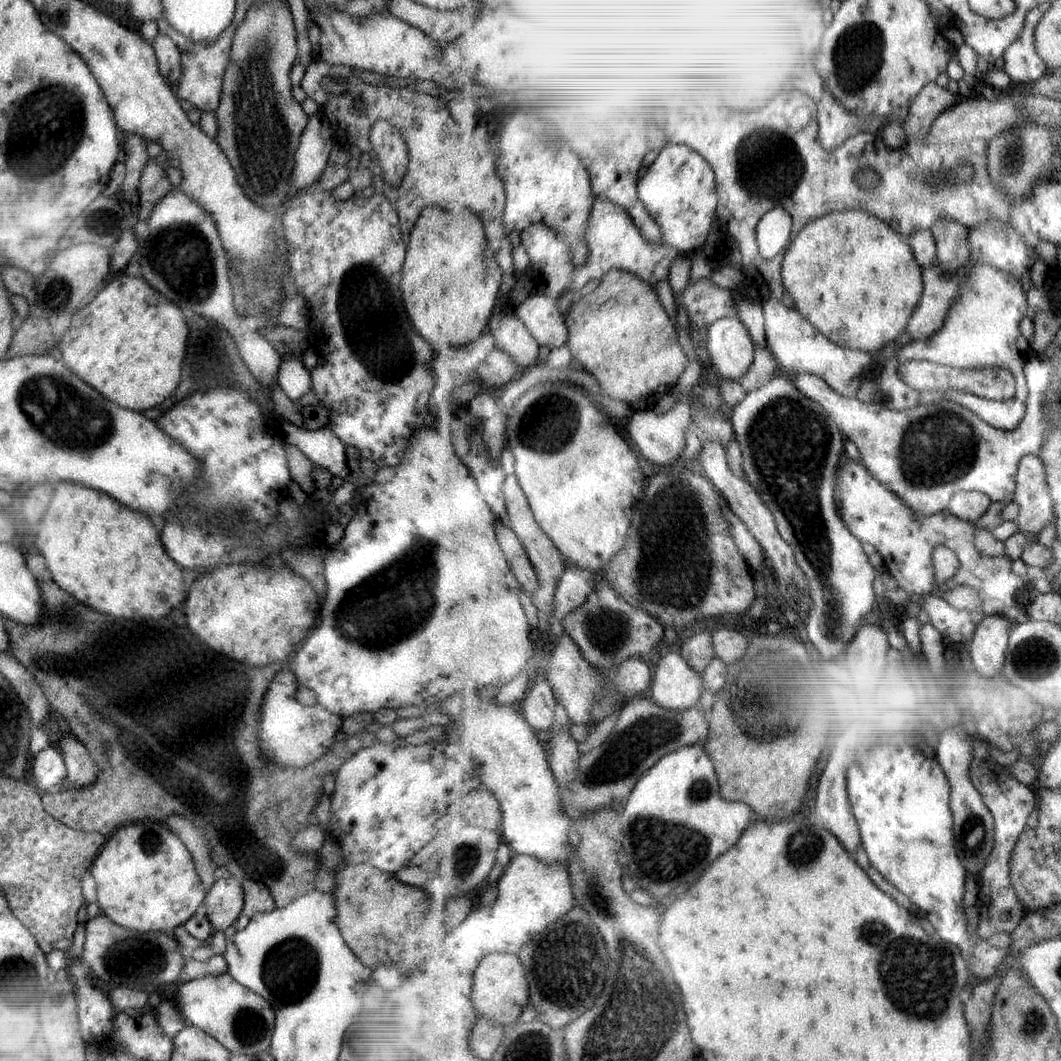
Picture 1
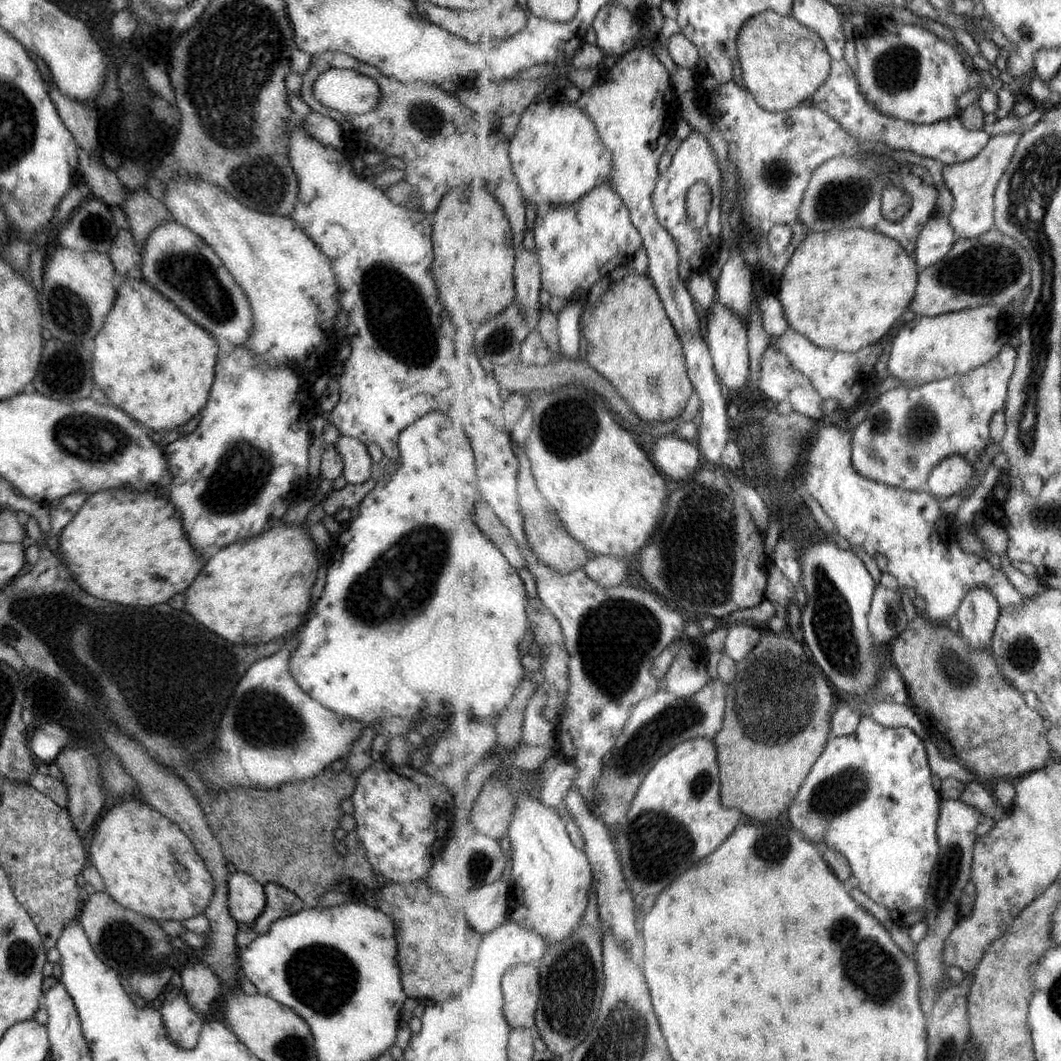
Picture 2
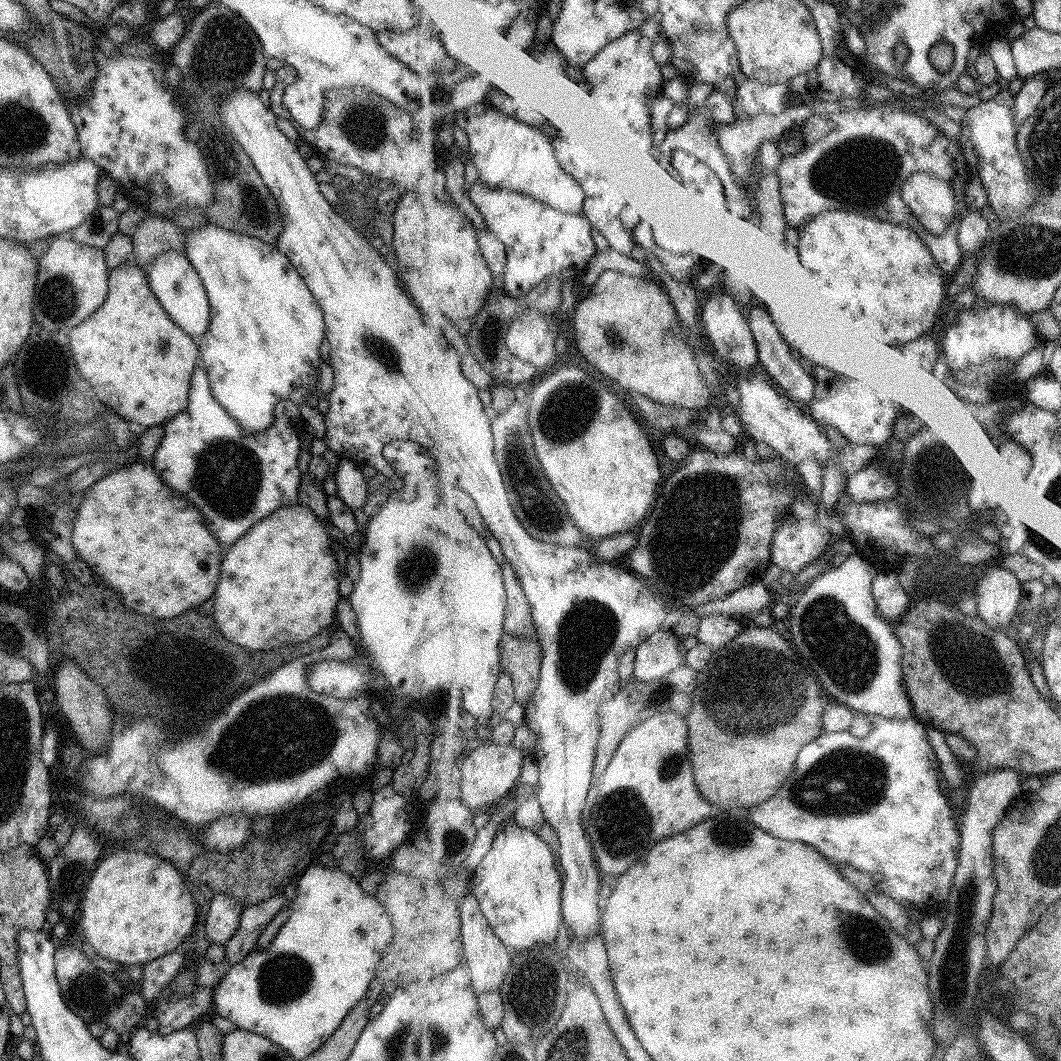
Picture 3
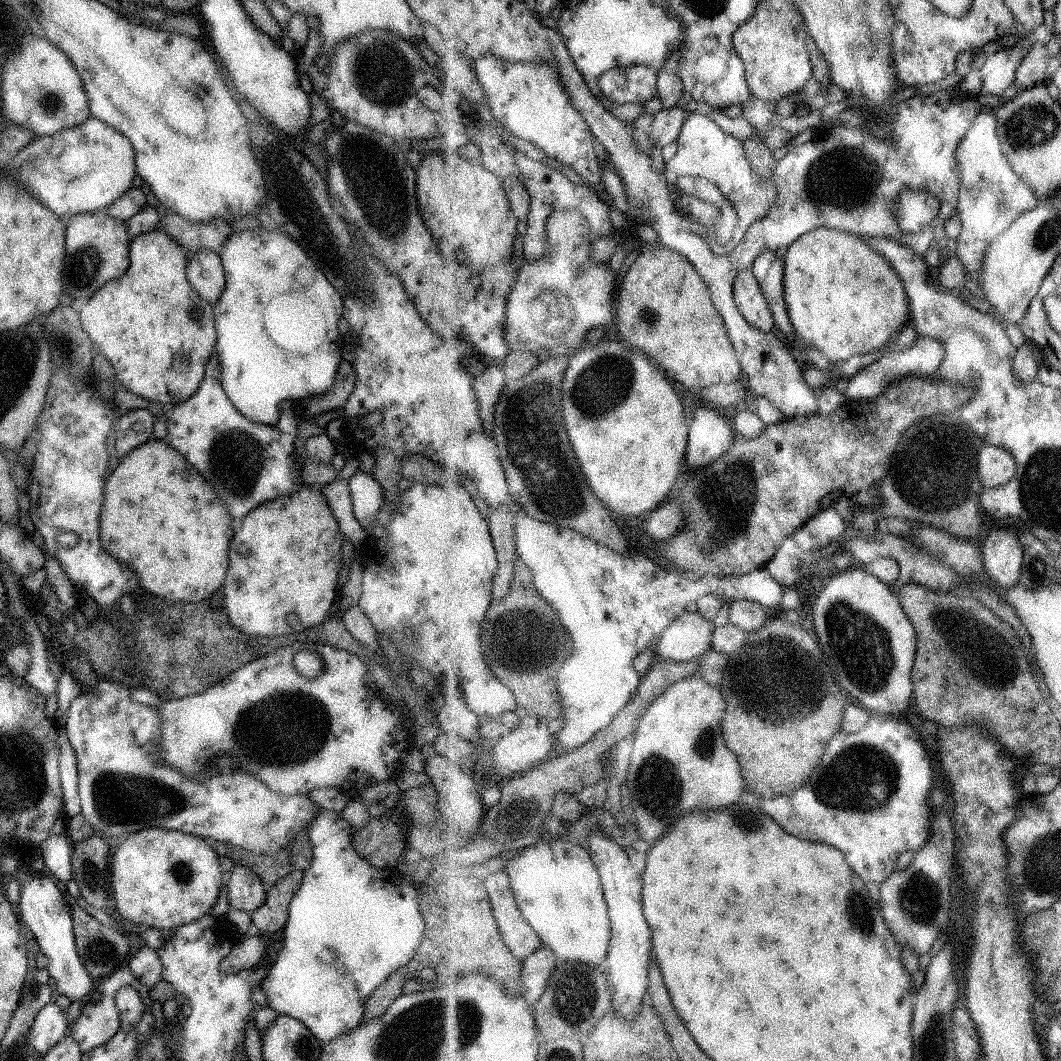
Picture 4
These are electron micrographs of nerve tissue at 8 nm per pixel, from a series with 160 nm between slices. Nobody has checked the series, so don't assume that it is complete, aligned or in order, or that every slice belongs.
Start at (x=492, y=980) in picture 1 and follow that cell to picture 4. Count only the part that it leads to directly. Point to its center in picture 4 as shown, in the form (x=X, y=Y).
(x=521, y=939)

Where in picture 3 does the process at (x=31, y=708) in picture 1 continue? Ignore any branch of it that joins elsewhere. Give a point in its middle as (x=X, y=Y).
(x=8, y=670)

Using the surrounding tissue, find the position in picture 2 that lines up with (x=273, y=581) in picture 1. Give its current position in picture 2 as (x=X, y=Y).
(x=265, y=578)

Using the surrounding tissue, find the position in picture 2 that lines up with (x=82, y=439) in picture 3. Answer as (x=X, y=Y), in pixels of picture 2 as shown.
(x=103, y=437)

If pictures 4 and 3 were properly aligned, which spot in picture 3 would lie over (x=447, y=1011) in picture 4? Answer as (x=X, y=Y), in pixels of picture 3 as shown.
(x=421, y=1021)

